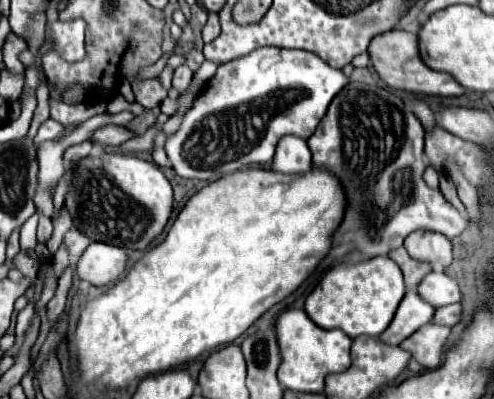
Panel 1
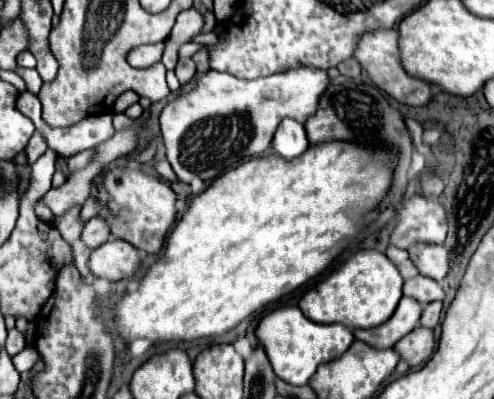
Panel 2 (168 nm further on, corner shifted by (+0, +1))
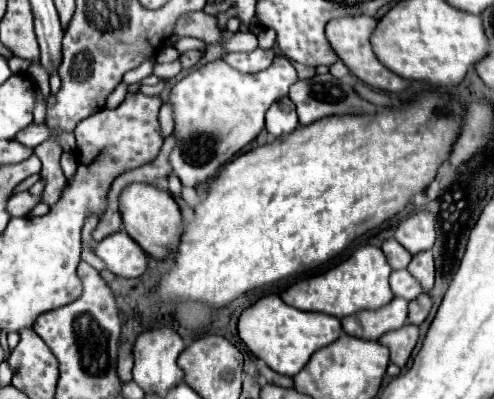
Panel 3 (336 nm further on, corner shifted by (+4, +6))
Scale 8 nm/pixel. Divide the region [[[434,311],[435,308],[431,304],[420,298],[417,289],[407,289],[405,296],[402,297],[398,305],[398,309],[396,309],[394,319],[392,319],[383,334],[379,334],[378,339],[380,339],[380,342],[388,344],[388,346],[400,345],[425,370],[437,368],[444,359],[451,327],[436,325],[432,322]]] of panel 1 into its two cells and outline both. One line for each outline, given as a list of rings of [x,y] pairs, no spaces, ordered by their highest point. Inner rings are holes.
[[[407,289],[396,309],[394,319],[383,334],[379,334],[378,339],[388,346],[399,345],[421,326],[432,322],[434,311],[431,304],[420,298],[417,289]]]
[[[430,322],[421,326],[399,345],[407,350],[412,359],[422,365],[425,370],[431,370],[441,365],[450,334],[451,327]]]

